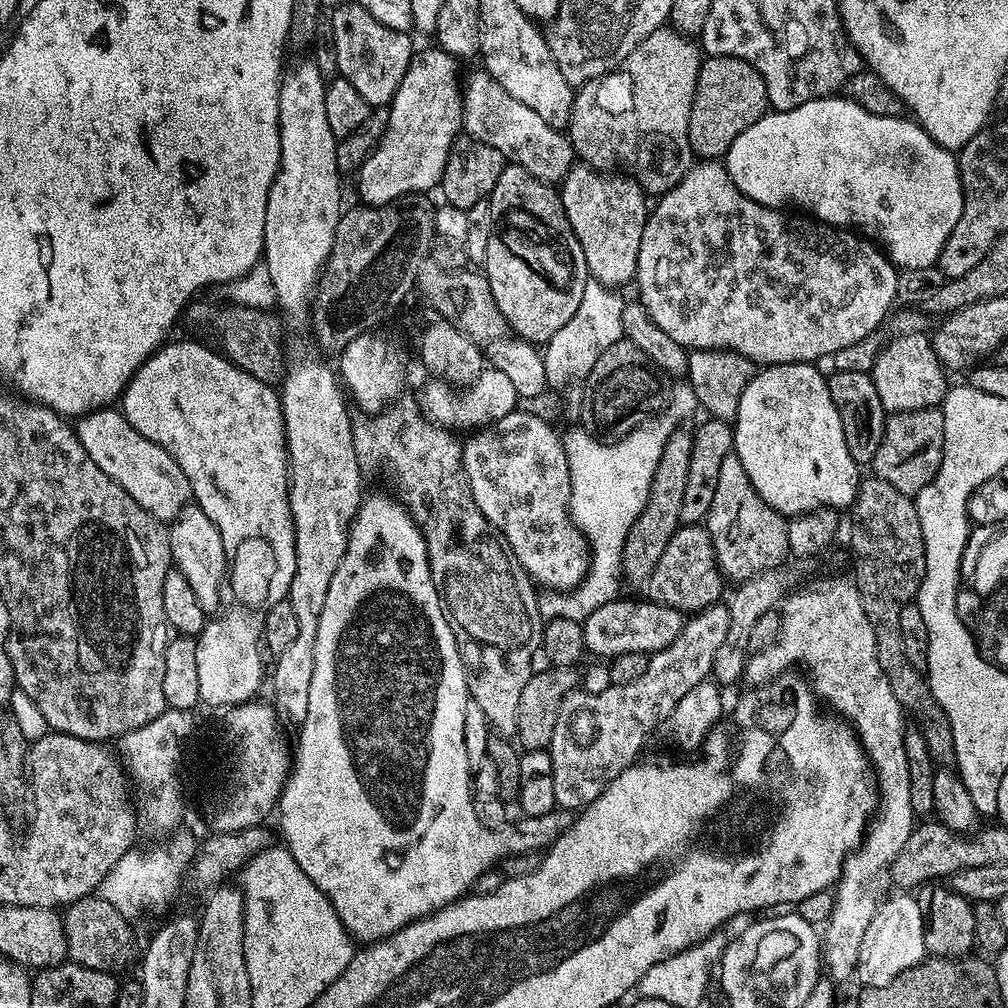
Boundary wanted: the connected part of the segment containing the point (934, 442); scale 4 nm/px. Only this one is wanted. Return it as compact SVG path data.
M939 407L913 412L893 412L885 419L884 437L870 468L894 490L915 497L938 474L944 453L944 414Z

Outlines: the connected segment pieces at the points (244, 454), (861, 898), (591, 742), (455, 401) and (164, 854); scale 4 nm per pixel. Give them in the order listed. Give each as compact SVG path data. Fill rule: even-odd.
M176 340L165 343L163 348L158 349L145 364L133 374L122 393L122 411L124 417L130 422L138 434L150 438L158 446L162 446L182 466L182 474L192 487L192 500L218 526L218 534L222 534L222 546L228 555L230 565L230 584L232 580L232 592L236 595L236 600L244 608L249 608L252 612L263 614L267 612L274 602L282 602L290 590L290 582L294 578L294 566L296 565L296 539L294 538L294 522L292 521L292 511L288 501L288 443L284 441L284 411L280 405L280 393L273 385L267 384L264 380L254 378L246 374L236 364L233 364L227 356L216 352L212 348L207 348L204 344L199 344L196 340Z
M828 576L825 580L814 581L805 592L799 592L789 595L783 605L778 642L749 655L743 679L752 683L749 685L764 686L795 669L792 668L795 664L801 664L808 671L806 679L813 693L823 703L825 700L837 717L851 724L878 781L878 792L882 797L878 811L867 825L860 847L844 858L844 868L834 885L834 910L822 932L822 964L827 975L836 982L851 981L856 975L866 926L870 926L882 903L884 887L890 884L892 863L898 858L902 846L906 846L914 827L909 767L903 745L906 713L898 698L894 698L894 690L890 690L882 666L878 666L874 626L870 626L870 618L866 618L855 583L840 576Z
M724 602L711 604L701 612L689 615L684 623L682 634L666 650L651 653L646 670L632 684L613 684L602 690L602 694L590 694L583 690L573 690L566 694L558 710L558 723L554 726L554 738L546 751L550 754L554 766L554 798L564 810L583 810L594 798L604 793L604 786L622 770L637 763L640 751L652 731L659 729L664 720L678 706L678 701L698 686L698 682L709 679L714 666L714 658L726 639L726 630L730 630L730 614Z
M491 366L485 367L474 384L467 385L460 391L454 390L453 385L449 384L447 380L432 378L424 396L422 406L425 415L432 423L449 430L457 430L456 428L479 430L485 424L498 422L498 418L506 418L506 414L515 412L518 408L518 404L516 404L518 397L513 384L510 383L510 377L502 374L502 370Z
M180 832L177 836L171 836L167 837L167 839L169 838L168 844L160 844L157 848L150 849L149 852L139 852L139 850L127 852L112 867L108 877L100 883L98 895L129 918L135 918L139 912L162 911L168 904L168 896L174 895L179 890L180 880L182 884L182 874L187 873L188 865L192 863L192 858L198 851L198 840L195 840L190 833Z

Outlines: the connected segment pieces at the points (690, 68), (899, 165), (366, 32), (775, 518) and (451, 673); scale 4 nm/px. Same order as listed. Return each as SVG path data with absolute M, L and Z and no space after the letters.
M671 26L654 30L654 34L630 50L630 54L614 71L575 89L572 114L566 129L566 135L572 141L573 153L591 168L612 170L615 164L621 164L624 167L621 169L637 180L645 193L669 192L694 163L688 127L701 63L702 52L695 39L677 32Z
M836 98L811 100L785 112L769 111L754 126L742 130L726 157L734 186L767 208L784 210L787 204L797 204L809 208L819 223L837 230L856 229L865 237L875 238L897 269L933 267L946 238L950 238L950 230L962 218L964 195L957 157L934 142L915 119L870 114L851 98L832 99Z
M345 2L331 9L330 16L339 75L366 98L369 106L391 105L414 55L413 37L406 32L390 30L390 26L382 26L382 22L377 22L359 2Z
M735 451L726 454L720 468L714 502L708 511L706 527L720 571L732 582L743 582L771 568L781 567L789 559L788 520L760 497L746 475Z
M391 495L372 496L361 503L356 511L356 517L352 519L348 530L348 549L346 554L342 554L342 562L338 562L338 570L334 570L334 578L330 578L330 590L326 590L326 606L322 606L322 618L318 618L318 638L314 642L314 675L310 677L310 706L306 709L306 718L303 724L299 725L300 745L294 748L294 763L290 768L290 775L284 791L280 794L278 805L278 816L280 812L280 832L284 835L282 840L283 847L287 848L290 854L294 854L294 862L302 866L302 870L330 898L338 918L344 923L344 928L353 941L367 946L375 944L378 940L385 940L388 936L393 936L400 928L405 928L407 924L414 923L424 916L430 916L437 912L439 908L445 908L448 904L453 904L456 900L463 900L465 896L473 891L472 888L479 882L480 876L484 876L492 867L499 865L504 857L504 836L483 836L482 822L478 822L474 814L474 793L472 790L472 777L474 769L466 762L466 742L462 738L462 721L466 719L466 702L470 699L468 694L468 674L464 670L464 664L460 661L460 651L456 645L456 639L452 633L452 628L448 625L448 617L444 611L444 605L440 602L440 592L436 589L434 578L430 574L430 562L428 561L428 547L424 541L424 535L420 532L420 527L412 520L412 516L403 504L397 502Z

